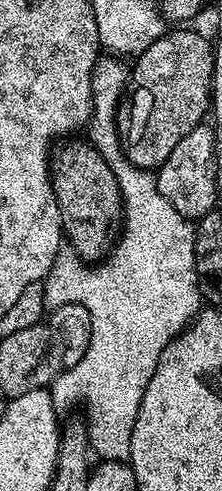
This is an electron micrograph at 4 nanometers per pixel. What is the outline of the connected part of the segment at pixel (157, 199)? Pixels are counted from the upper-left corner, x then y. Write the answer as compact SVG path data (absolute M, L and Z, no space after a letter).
M110 57L101 58L93 71L93 109L94 114L91 115L90 122L87 126L86 133L89 142L101 153L109 163L109 167L116 173L116 181L120 185L120 193L122 194L122 218L124 226L110 252L105 259L91 265L82 260L72 249L63 249L59 251L56 261L52 265L52 269L46 275L44 286L41 288L42 295L46 298L47 308L53 309L56 307L69 308L70 303L75 303L78 307L83 307L84 310L90 314L90 344L86 347L86 352L79 357L78 360L71 362L66 370L61 371L55 377L52 384L52 394L54 396L55 404L59 408L74 407L77 403L83 403L86 406L86 419L84 418L84 426L90 435L90 450L99 460L105 461L108 459L116 459L119 461L129 460L130 450L132 449L132 429L136 425L136 413L140 413L140 405L144 401L144 389L148 389L148 381L152 381L152 373L156 373L156 365L160 361L160 357L164 353L164 349L173 341L173 339L185 331L194 319L197 317L199 311L204 307L204 296L198 285L198 270L196 269L196 253L194 252L194 232L195 228L192 226L191 220L180 214L172 204L169 203L167 197L160 193L157 187L157 178L153 170L145 167L137 167L132 165L124 150L122 150L120 129L116 127L116 107L122 95L124 95L129 80L129 72L126 65L122 65L118 60Z

